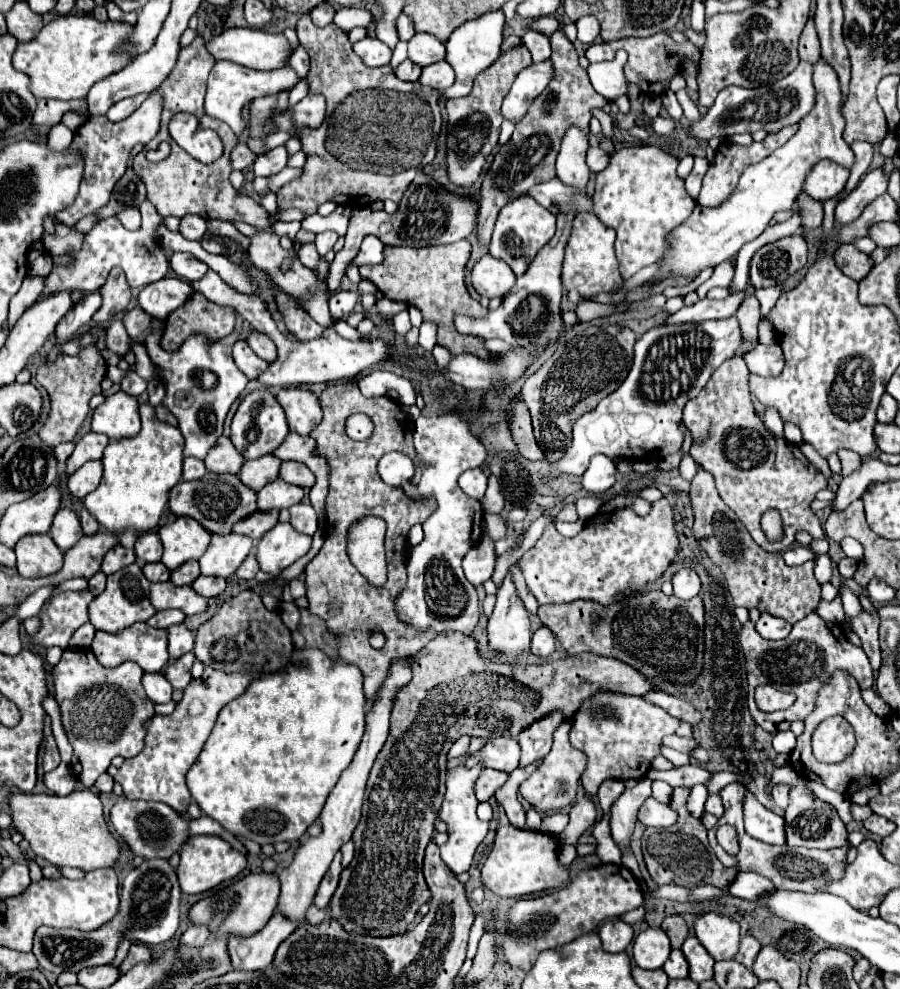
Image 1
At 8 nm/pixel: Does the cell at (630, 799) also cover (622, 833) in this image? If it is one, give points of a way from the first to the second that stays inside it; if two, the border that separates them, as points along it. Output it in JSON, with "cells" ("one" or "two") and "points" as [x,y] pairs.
{"cells":"one","points":[[624,831]]}

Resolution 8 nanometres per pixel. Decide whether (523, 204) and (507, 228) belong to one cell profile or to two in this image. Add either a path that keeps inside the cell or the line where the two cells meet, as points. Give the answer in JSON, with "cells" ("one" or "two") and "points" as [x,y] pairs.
{"cells":"one","points":[[509,222]]}

